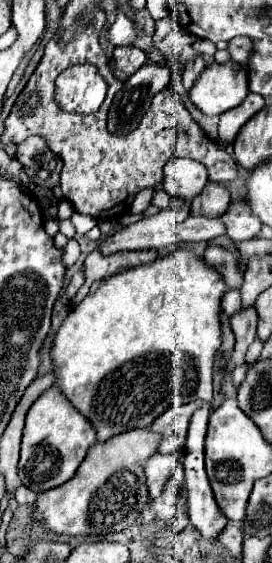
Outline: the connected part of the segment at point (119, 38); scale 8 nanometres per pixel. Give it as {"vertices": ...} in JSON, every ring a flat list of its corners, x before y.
{"vertices":[[116,17,108,33,110,33,110,43,114,47,132,47,138,37,138,29,134,27,134,23,128,17]]}

